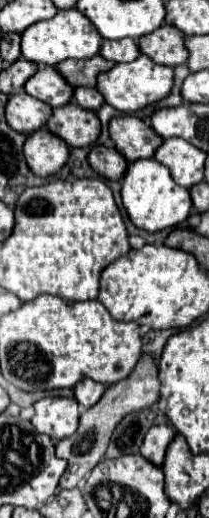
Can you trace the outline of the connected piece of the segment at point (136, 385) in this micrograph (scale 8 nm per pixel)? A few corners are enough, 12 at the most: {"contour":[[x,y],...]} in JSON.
{"contour":[[143,353],[121,383],[57,441],[59,487],[77,487],[103,459],[129,411],[159,401],[157,363]]}

